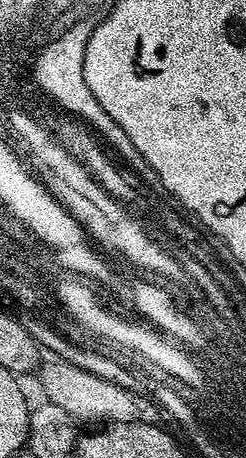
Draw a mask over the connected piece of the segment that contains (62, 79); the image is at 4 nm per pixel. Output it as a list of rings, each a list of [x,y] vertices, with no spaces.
[[[76,31],[70,38],[64,40],[61,49],[50,45],[50,50],[46,51],[42,57],[42,62],[39,62],[38,82],[35,87],[40,92],[44,91],[57,106],[64,107],[68,111],[66,113],[68,116],[78,117],[82,120],[104,144],[126,144],[127,138],[121,125],[117,125],[117,121],[113,121],[103,112],[101,105],[93,97],[93,93],[89,93],[89,85],[85,85],[85,73],[82,71],[82,67],[87,48],[87,37],[86,31]]]

